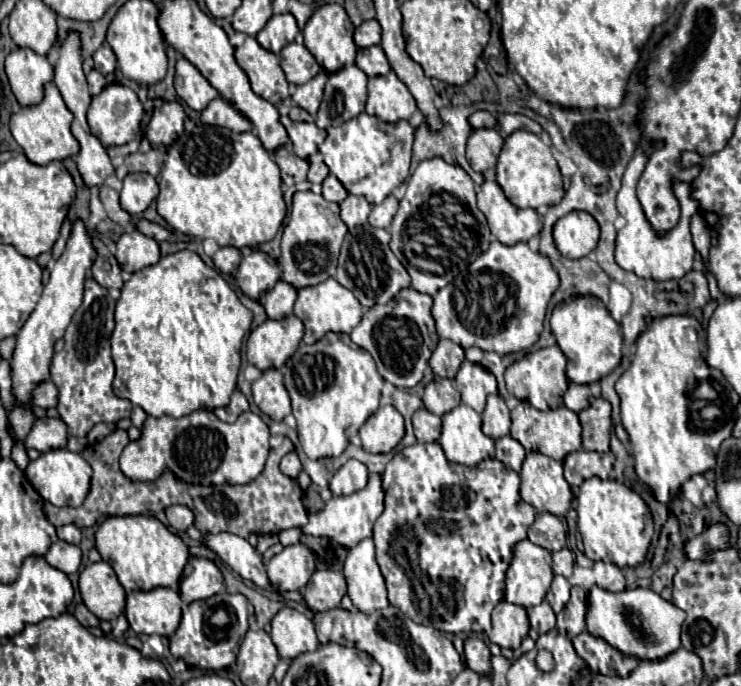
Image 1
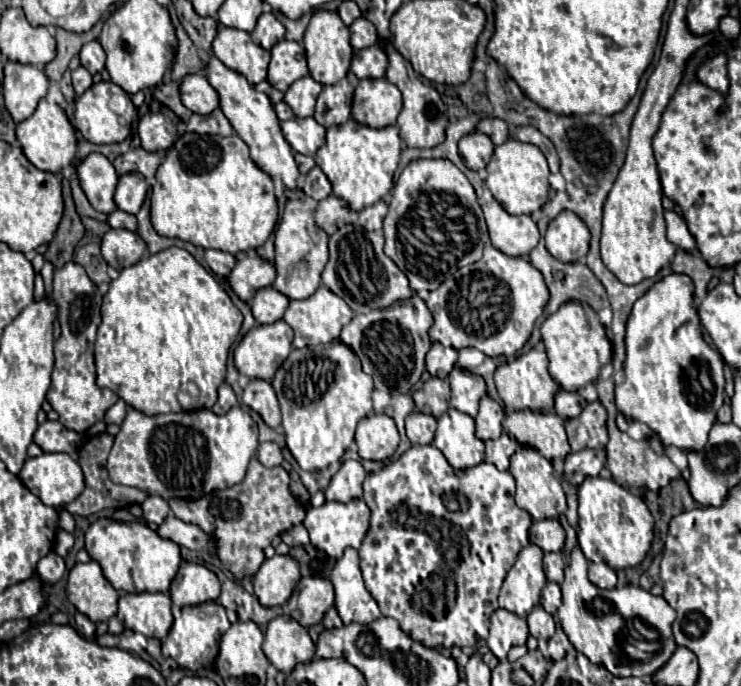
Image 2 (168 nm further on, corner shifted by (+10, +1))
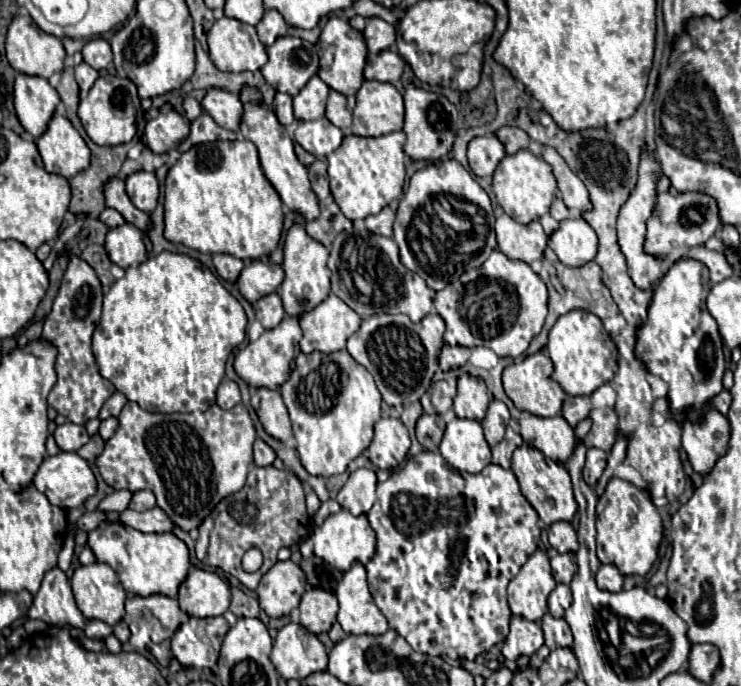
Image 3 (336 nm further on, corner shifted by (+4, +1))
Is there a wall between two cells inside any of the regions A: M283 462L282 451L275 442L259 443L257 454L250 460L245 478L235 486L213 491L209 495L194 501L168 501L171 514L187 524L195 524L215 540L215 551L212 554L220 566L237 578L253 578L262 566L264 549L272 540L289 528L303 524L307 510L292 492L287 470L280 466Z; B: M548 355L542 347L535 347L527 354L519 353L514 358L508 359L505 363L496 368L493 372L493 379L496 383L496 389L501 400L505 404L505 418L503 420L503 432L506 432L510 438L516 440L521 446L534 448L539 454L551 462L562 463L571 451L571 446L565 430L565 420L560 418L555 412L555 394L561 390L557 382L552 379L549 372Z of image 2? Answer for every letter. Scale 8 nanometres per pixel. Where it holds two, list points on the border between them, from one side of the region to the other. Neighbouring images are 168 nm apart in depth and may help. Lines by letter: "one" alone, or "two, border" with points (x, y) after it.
A: two, border (255, 456), (267, 467), (279, 466)
B: two, border (507, 411), (521, 409), (543, 412), (554, 411)

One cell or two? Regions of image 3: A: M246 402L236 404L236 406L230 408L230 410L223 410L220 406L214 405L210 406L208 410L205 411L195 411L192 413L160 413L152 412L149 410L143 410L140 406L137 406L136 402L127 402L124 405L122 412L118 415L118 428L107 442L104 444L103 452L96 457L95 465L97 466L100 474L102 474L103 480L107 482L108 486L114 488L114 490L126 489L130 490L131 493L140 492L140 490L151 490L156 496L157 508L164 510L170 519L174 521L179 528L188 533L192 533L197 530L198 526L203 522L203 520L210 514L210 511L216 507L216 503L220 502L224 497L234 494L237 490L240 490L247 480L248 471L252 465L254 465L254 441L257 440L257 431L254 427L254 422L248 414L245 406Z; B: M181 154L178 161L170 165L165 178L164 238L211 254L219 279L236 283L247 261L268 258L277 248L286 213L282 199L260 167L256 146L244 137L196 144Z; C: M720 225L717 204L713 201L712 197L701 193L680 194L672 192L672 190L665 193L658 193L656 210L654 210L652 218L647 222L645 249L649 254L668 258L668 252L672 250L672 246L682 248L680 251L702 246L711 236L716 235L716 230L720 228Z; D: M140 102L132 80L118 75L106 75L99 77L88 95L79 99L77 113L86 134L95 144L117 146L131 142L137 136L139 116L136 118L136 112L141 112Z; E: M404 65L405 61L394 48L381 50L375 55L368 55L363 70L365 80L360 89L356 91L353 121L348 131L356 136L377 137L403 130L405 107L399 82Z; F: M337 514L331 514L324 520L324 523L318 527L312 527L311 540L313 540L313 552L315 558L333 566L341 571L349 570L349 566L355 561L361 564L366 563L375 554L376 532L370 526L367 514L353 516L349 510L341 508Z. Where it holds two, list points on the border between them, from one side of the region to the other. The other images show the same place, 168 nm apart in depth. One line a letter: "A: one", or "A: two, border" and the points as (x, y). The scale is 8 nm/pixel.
A: one
B: two, border (212, 255), (216, 252), (229, 253), (245, 262)
C: one
D: one
E: two, border (365, 79), (377, 79), (398, 84)
F: one

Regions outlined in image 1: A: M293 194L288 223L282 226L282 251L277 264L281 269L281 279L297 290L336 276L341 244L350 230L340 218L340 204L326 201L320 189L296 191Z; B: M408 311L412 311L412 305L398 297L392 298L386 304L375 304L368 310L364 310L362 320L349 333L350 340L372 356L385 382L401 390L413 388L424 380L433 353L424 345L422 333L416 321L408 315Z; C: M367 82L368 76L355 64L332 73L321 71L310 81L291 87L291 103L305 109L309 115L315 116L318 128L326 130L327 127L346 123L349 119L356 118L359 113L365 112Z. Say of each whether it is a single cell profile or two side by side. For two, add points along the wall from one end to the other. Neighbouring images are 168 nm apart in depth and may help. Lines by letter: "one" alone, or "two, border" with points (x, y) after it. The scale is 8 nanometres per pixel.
A: one
B: one
C: two, border (327, 73), (321, 101), (315, 115)

